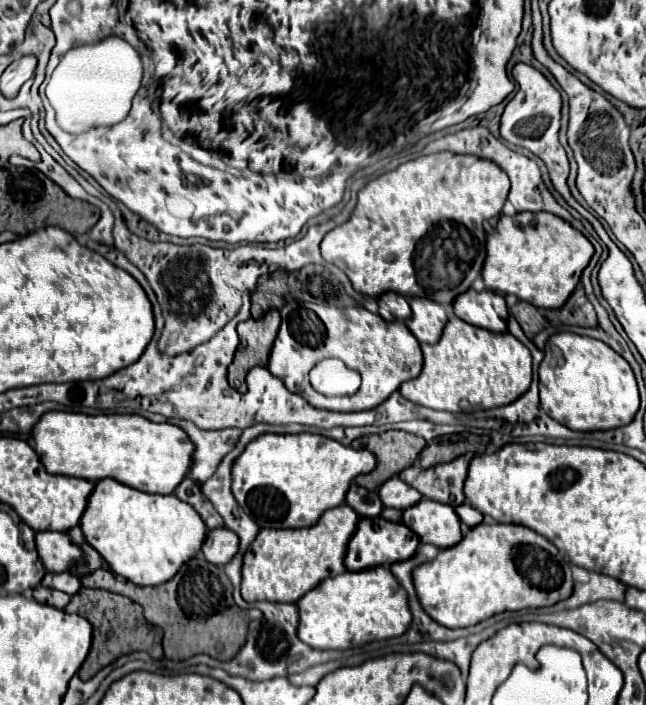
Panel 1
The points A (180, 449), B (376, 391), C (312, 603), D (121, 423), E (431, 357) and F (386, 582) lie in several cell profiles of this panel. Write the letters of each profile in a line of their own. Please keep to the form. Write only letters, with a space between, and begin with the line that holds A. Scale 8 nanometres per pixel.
A D
B
C F
E

